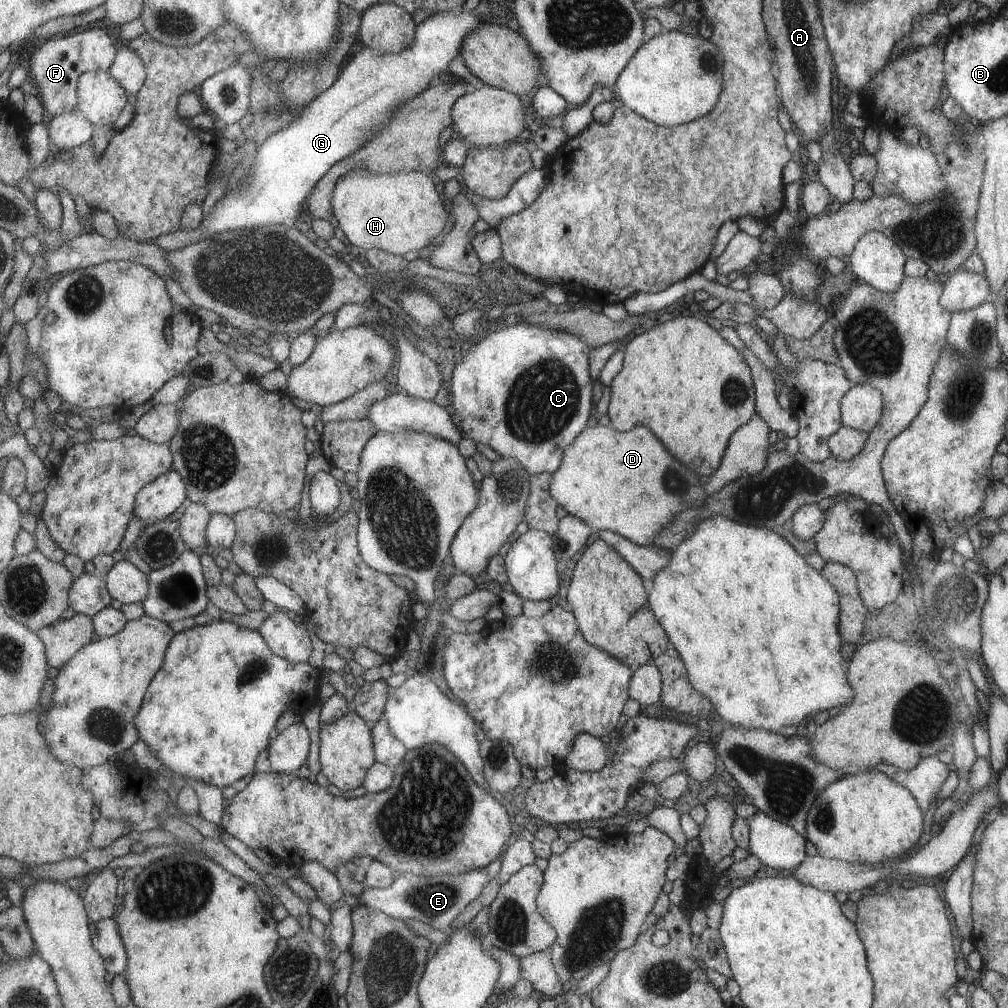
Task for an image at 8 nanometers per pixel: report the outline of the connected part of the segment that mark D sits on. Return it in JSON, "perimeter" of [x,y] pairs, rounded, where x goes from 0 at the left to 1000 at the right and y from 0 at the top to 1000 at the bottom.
{"perimeter":[[[586,421],[571,434],[571,438],[559,448],[553,467],[546,470],[544,490],[561,505],[561,508],[592,527],[605,527],[632,541],[643,542],[659,526],[668,512],[686,502],[695,502],[697,492],[693,472],[680,466],[668,456],[652,438],[642,423],[632,423],[624,428],[611,428],[606,423]]]}

